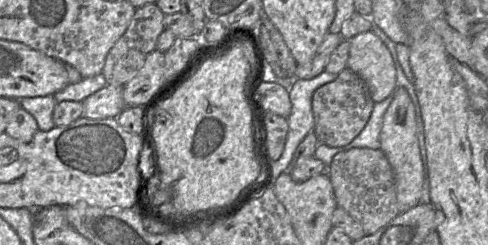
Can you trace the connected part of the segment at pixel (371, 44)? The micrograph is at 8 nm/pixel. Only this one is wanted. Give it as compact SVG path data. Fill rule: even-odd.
M371 30L349 40L347 68L367 84L374 102L385 100L396 84L396 68L385 44Z

